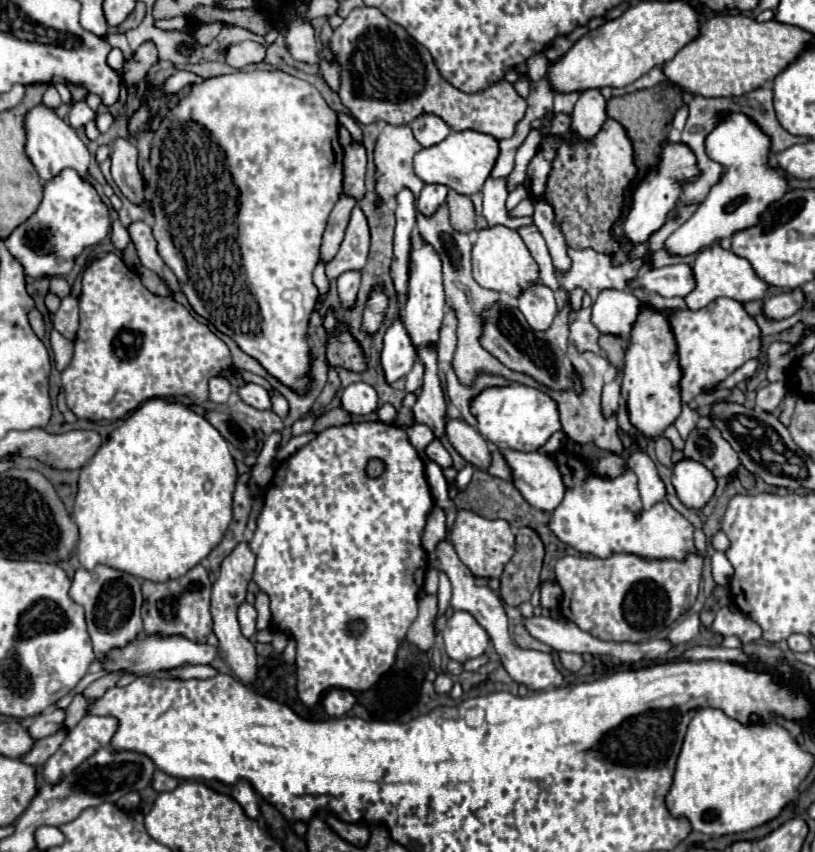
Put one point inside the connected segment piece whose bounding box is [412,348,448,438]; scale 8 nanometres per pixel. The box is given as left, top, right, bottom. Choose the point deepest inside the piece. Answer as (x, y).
(430, 408)

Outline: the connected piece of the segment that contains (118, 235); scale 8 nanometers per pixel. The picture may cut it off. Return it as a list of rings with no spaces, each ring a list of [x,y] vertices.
[[[114,220],[114,224],[112,224],[112,234],[110,234],[110,240],[112,240],[114,248],[118,248],[118,250],[124,250],[124,248],[128,246],[128,242],[130,242],[128,230],[126,230],[124,226],[120,226],[120,224],[118,224],[118,220]]]

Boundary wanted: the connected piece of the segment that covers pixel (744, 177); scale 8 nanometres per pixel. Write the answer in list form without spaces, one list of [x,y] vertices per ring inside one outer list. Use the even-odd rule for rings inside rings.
[[[720,112],[716,126],[706,136],[706,154],[722,164],[724,172],[720,180],[710,188],[706,200],[698,206],[690,220],[686,220],[676,232],[666,240],[666,250],[670,256],[692,256],[704,246],[712,246],[722,238],[730,238],[736,232],[748,230],[760,222],[764,210],[780,200],[788,192],[788,176],[778,168],[770,166],[770,146],[772,140],[762,132],[762,128],[744,112]],[[730,204],[738,206],[726,210]]]

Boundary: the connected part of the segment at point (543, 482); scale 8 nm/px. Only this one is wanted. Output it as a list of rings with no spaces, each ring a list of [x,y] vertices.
[[[502,450],[508,466],[512,468],[514,486],[522,492],[530,506],[542,512],[554,512],[564,494],[566,486],[554,458],[540,452],[516,452]]]

